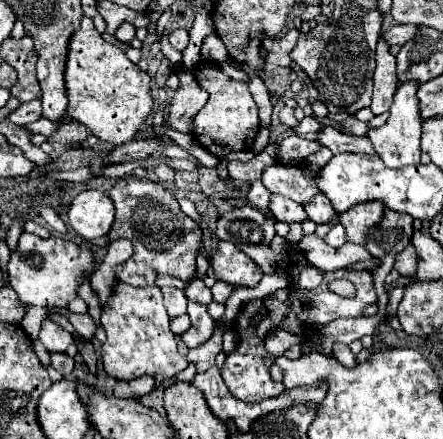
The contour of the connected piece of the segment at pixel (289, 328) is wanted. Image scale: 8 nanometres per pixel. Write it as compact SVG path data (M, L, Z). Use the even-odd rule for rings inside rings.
M295 253L289 257L289 265L287 265L287 275L291 279L289 287L287 287L287 299L285 301L279 301L275 299L275 295L267 295L263 299L251 299L249 303L245 303L241 309L239 309L239 315L233 323L233 329L237 333L237 347L235 351L227 353L227 359L221 367L221 377L227 385L227 389L231 391L231 395L239 401L245 401L245 403L259 403L263 399L271 399L271 397L277 397L285 391L285 385L281 381L273 381L271 375L269 375L269 369L273 365L273 355L265 349L265 335L267 331L273 331L273 329L283 329L287 333L293 333L297 335L303 343L311 341L313 333L317 333L319 327L325 327L329 325L331 321L335 321L337 317L361 317L361 311L375 303L377 301L377 293L375 293L375 287L373 287L373 275L371 271L351 271L351 269L339 269L339 271L331 271L331 273L325 273L323 275L323 283L315 289L301 289L297 285L297 279L299 279L299 273L307 267L313 267L305 257L303 253ZM333 279L349 279L355 287L357 287L357 295L351 297L351 299L345 299L345 297L339 297L339 295L333 295L329 289L327 289L327 283L333 281Z

